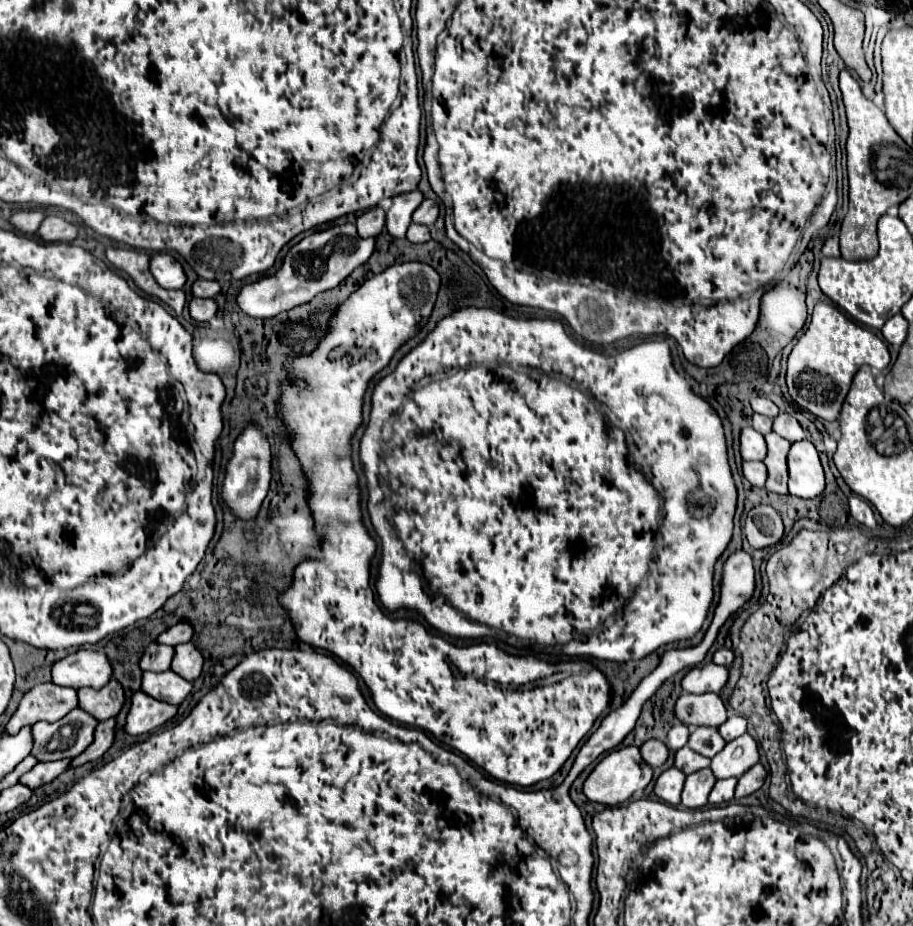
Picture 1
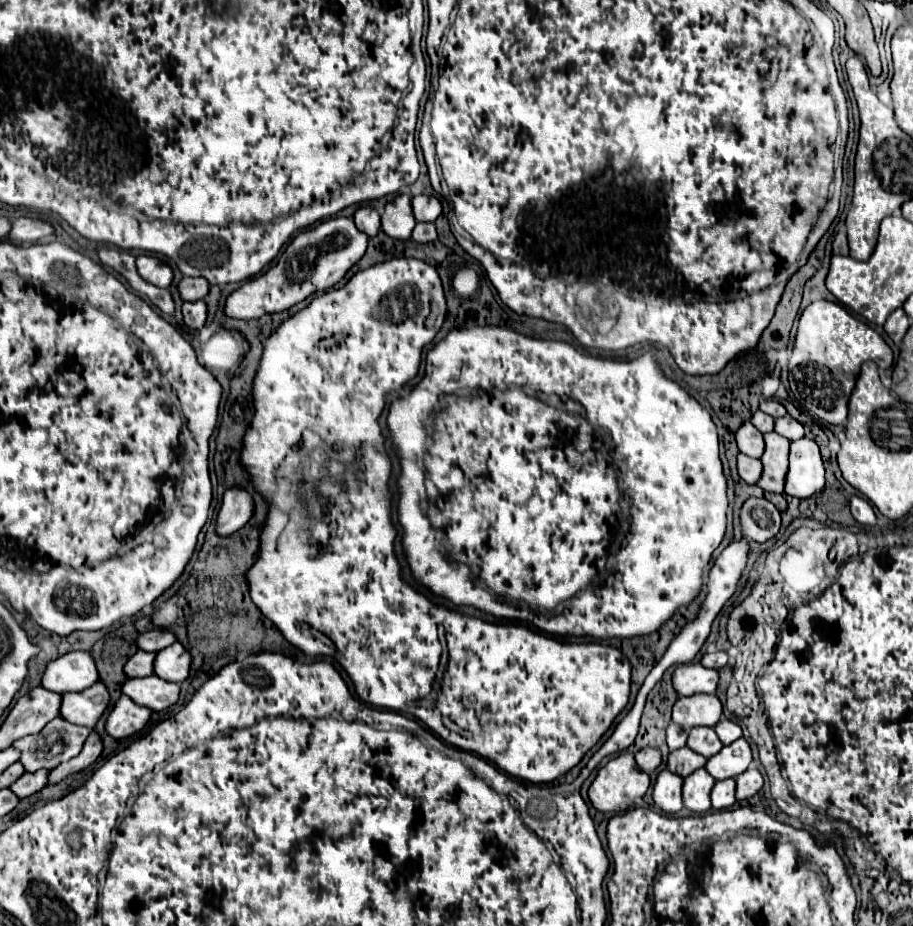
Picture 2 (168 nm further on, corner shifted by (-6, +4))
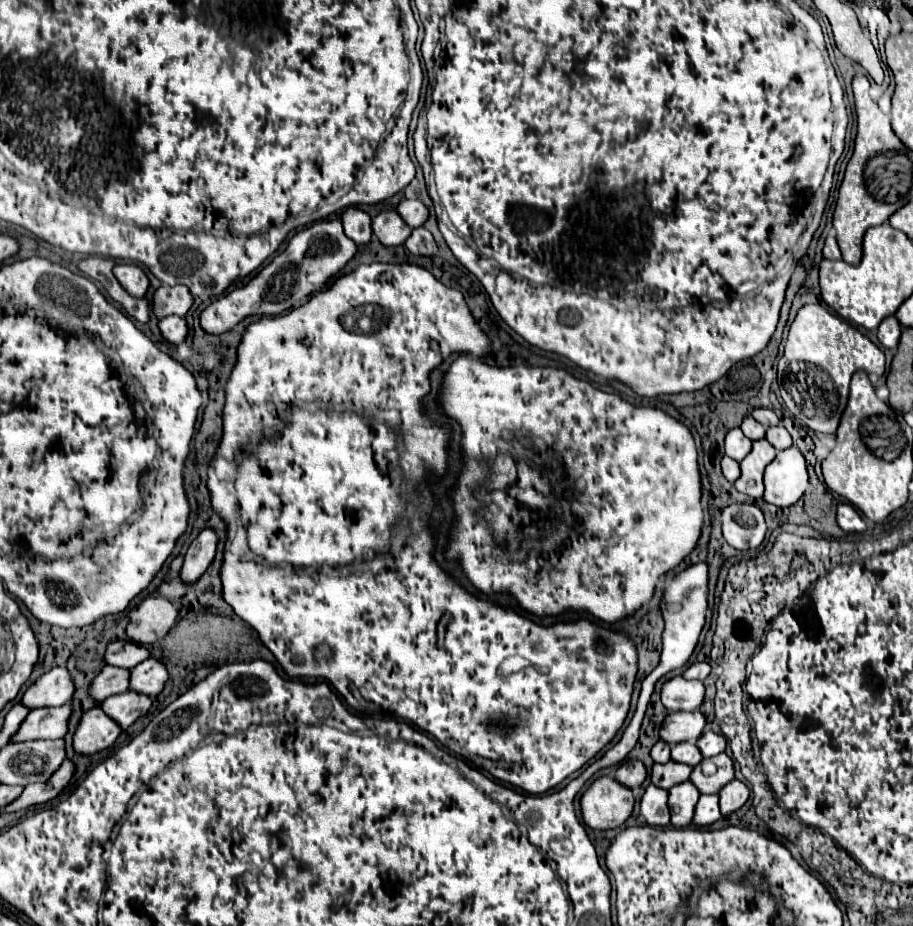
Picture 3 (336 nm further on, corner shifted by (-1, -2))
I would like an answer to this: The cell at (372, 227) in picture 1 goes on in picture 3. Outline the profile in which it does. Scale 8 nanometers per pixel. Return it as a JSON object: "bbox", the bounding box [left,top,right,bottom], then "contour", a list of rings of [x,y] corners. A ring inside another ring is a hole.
{"bbox":[342,208,372,244],"contour":[[[348,208],[342,214],[342,224],[344,224],[344,232],[350,240],[354,240],[356,244],[368,244],[372,238],[372,218],[358,210],[358,208]]]}

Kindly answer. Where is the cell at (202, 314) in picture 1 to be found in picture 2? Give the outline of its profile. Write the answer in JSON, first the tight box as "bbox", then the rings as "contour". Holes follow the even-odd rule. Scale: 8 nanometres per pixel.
{"bbox":[181,300,207,330],"contour":[[[199,300],[199,302],[185,302],[181,306],[181,312],[183,312],[183,324],[185,326],[189,326],[193,330],[203,328],[205,316],[207,316],[207,308],[205,308],[203,300]]]}

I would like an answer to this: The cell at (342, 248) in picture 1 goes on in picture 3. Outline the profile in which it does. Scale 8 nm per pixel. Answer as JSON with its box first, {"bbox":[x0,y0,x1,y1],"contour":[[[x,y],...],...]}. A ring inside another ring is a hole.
{"bbox":[200,220,358,334],"contour":[[[324,220],[312,224],[310,228],[292,236],[286,250],[278,254],[268,266],[264,266],[246,286],[214,300],[200,314],[202,330],[208,334],[224,334],[248,316],[276,316],[298,308],[310,294],[328,288],[330,278],[336,276],[354,258],[356,250],[358,246],[342,232],[340,220]]]}

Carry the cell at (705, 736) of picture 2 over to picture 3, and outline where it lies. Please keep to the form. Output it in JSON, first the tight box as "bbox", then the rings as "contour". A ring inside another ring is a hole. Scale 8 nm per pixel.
{"bbox":[672,742,702,766],"contour":[[[678,742],[672,746],[672,760],[696,766],[702,762],[702,752],[698,752],[698,746],[692,742]]]}

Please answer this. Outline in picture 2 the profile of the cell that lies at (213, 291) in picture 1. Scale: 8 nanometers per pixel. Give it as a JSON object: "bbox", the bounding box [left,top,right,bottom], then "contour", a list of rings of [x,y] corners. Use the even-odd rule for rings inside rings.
{"bbox":[177,278,209,302],"contour":[[[183,278],[177,284],[177,290],[183,302],[197,302],[207,296],[209,282],[205,282],[205,278]]]}

